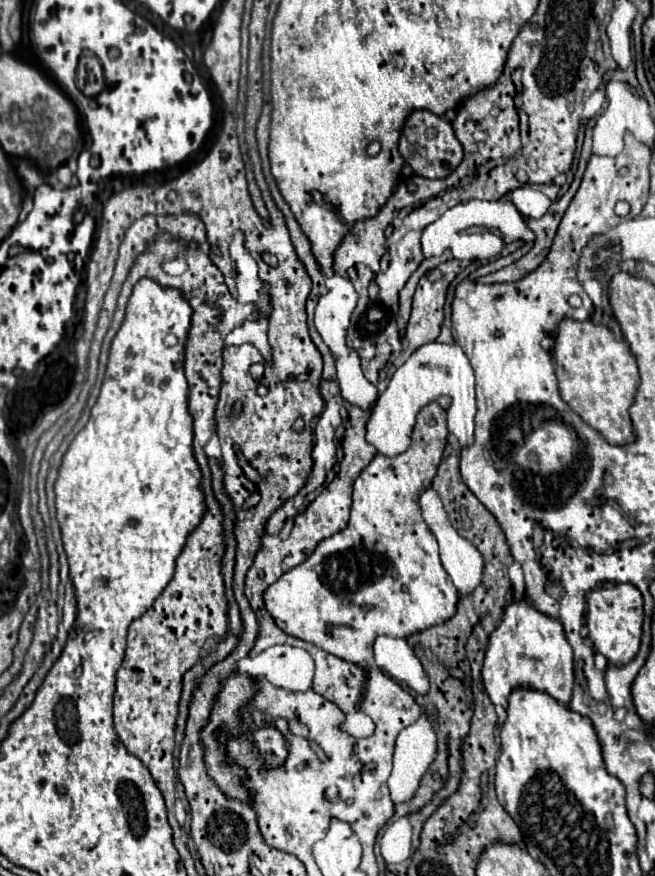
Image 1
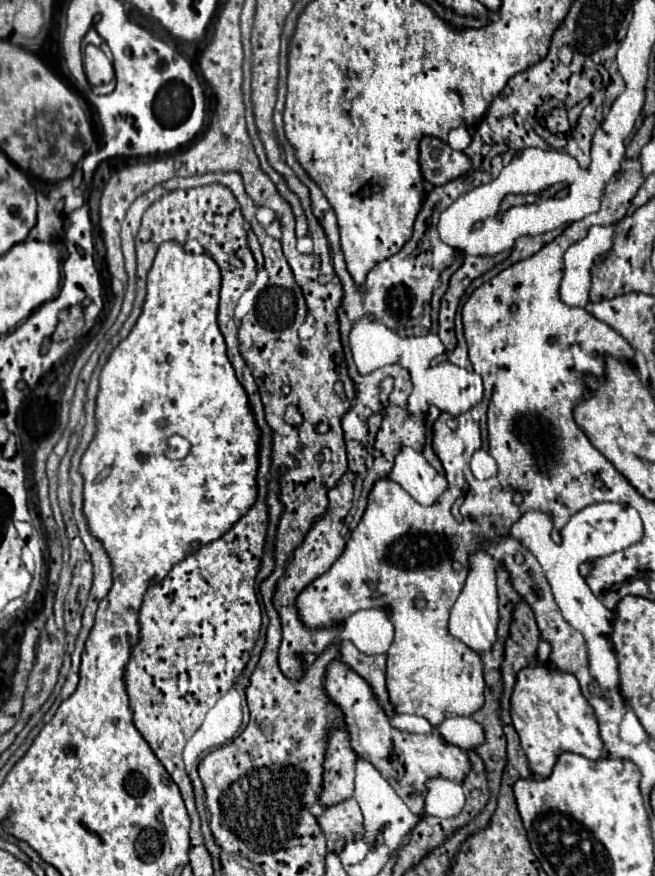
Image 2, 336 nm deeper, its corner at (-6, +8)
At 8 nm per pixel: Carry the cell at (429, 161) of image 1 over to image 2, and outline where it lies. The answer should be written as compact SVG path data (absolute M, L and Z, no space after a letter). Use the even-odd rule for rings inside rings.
M425 137L419 149L423 177L433 185L445 185L471 169L471 159L465 153L453 151L441 139Z

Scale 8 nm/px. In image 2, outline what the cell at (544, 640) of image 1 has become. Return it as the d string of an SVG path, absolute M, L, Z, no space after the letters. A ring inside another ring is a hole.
M541 663L521 669L511 695L511 719L521 737L521 747L529 759L531 771L543 779L551 775L553 765L565 751L591 761L601 757L603 741L593 707L585 701L577 679L569 673Z

